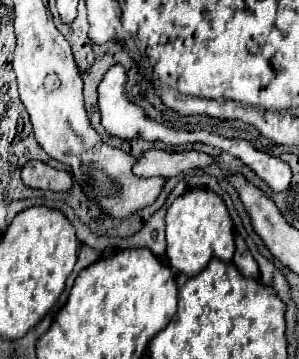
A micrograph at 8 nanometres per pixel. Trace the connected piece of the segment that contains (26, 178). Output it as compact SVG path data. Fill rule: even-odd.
M29 161L21 171L23 183L33 189L49 189L49 191L71 191L73 189L73 175L61 173L47 163Z

